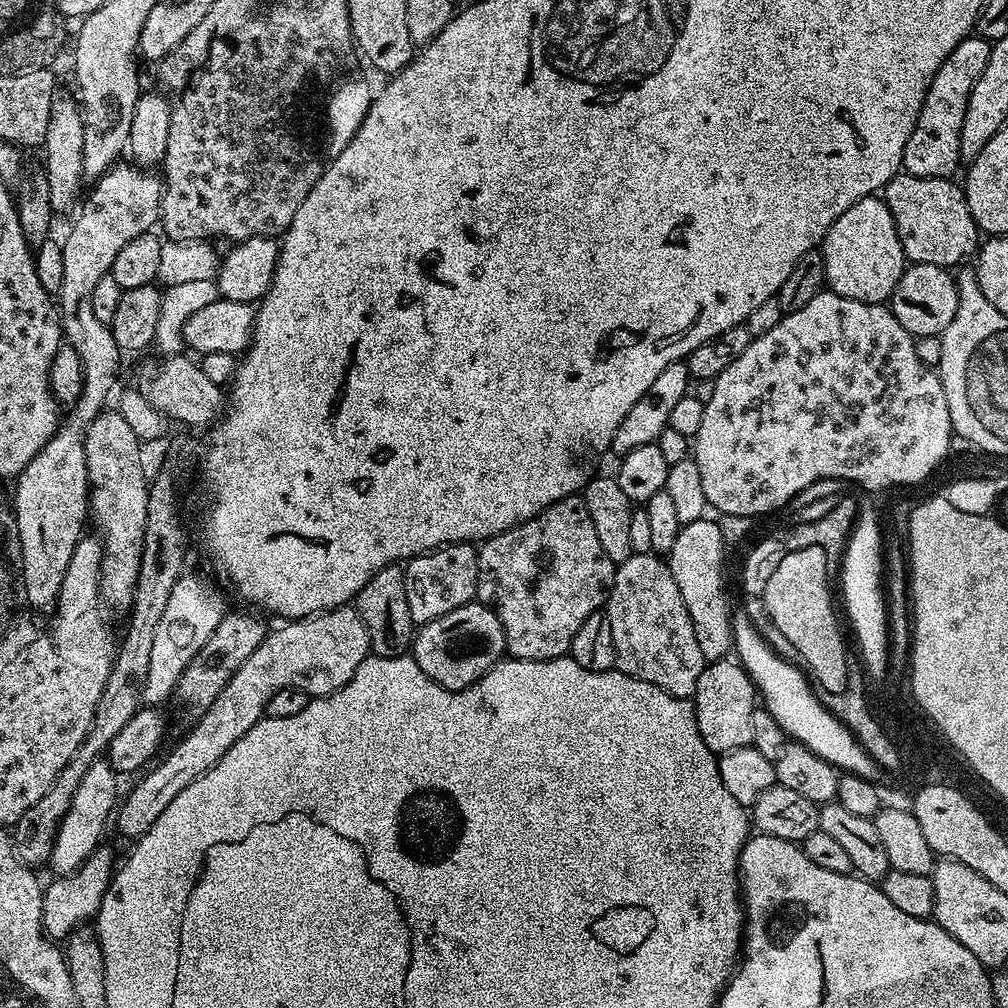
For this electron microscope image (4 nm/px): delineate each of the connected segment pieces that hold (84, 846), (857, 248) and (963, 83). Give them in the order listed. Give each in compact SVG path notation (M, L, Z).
M99 758L96 760L89 770L86 772L82 782L78 784L78 788L74 791L74 796L70 798L69 809L66 810L62 817L59 828L56 829L56 840L53 842L52 854L50 857L50 865L56 874L71 874L84 863L84 860L91 854L95 848L101 843L100 835L104 832L104 827L109 827L110 817L113 815L114 809L118 804L118 796L116 800L116 780L118 780L117 772L108 765L107 759Z
M876 194L854 202L846 214L836 219L824 236L822 251L827 291L867 304L891 301L894 286L898 286L898 278L902 278L906 267L904 247L898 238L894 218Z
M969 38L952 51L942 66L938 66L936 78L928 84L928 96L922 102L920 120L914 126L910 142L906 142L903 171L909 172L911 176L948 178L953 175L952 168L961 167L960 135L962 118L966 118L966 102L970 98L970 90L974 90L974 82L978 82L982 70L986 70L991 49L989 41Z

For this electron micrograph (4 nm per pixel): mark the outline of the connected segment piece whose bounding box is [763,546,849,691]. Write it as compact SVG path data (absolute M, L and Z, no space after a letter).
M818 546L802 550L785 551L778 570L766 582L764 605L777 633L792 643L792 648L808 663L807 671L817 684L828 691L842 691L847 687L847 658L840 628L836 625L836 612L832 609L832 592L828 589L828 556Z

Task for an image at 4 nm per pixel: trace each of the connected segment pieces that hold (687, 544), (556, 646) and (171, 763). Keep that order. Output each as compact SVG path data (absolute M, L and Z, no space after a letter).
M705 518L683 525L674 546L666 554L666 563L670 574L674 574L674 582L678 582L678 590L682 594L682 602L686 602L686 610L690 614L690 622L694 626L694 638L698 638L698 647L702 650L705 661L725 659L733 651L732 618L734 608L728 605L728 596L724 593L724 535L719 523Z
M579 495L567 496L564 500L559 500L557 504L549 506L548 509L540 512L534 518L530 518L526 523L506 530L497 536L491 536L491 538L479 545L476 557L478 558L476 595L479 603L492 609L502 622L504 646L507 655L513 660L554 660L558 656L565 655L572 647L574 634L578 634L578 626L582 626L582 622L586 622L586 618L590 618L592 612L605 607L608 599L608 589L612 587L614 565L611 558L606 554L606 550L602 550L602 542L598 542L598 533L594 531L594 522L590 522L590 514Z
M355 607L331 608L328 612L305 616L303 620L289 620L281 625L273 632L271 629L258 650L242 662L234 678L222 686L222 694L218 694L193 723L196 725L139 777L141 780L129 790L125 800L123 797L114 816L114 828L116 824L128 842L135 842L151 832L158 814L162 814L190 782L198 782L198 778L211 770L246 730L265 719L270 698L274 698L278 690L300 688L312 698L329 696L349 684L354 678L354 670L358 670L370 655L368 631Z

